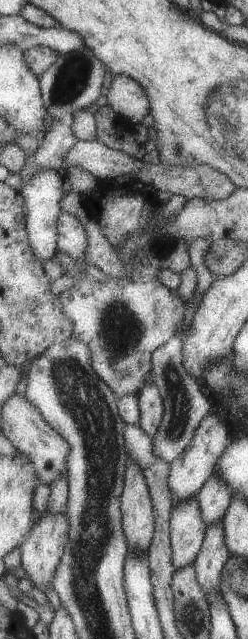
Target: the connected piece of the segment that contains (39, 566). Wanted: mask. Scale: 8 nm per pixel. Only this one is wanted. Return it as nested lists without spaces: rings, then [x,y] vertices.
[[[67,512],[43,513],[34,523],[27,540],[19,546],[21,550],[21,566],[31,578],[34,586],[43,590],[54,584],[54,574],[63,558],[67,543],[69,542],[70,520]]]

